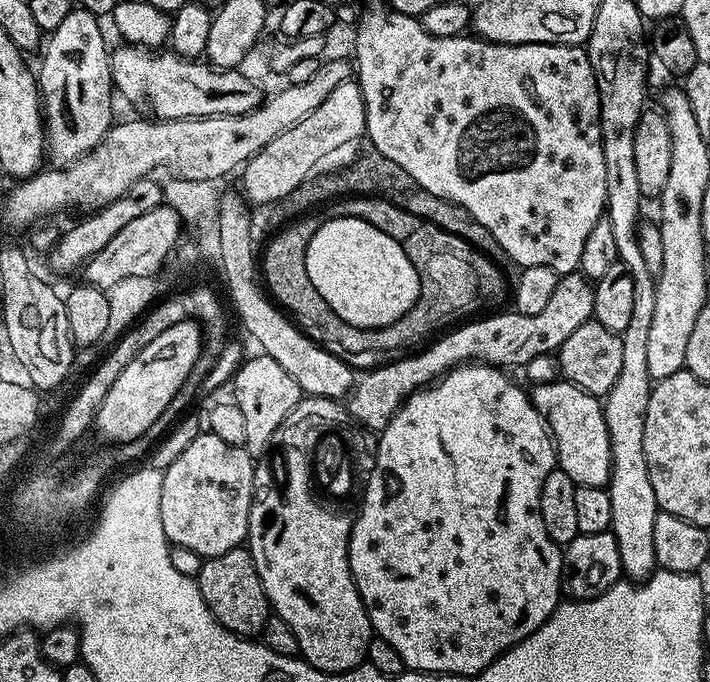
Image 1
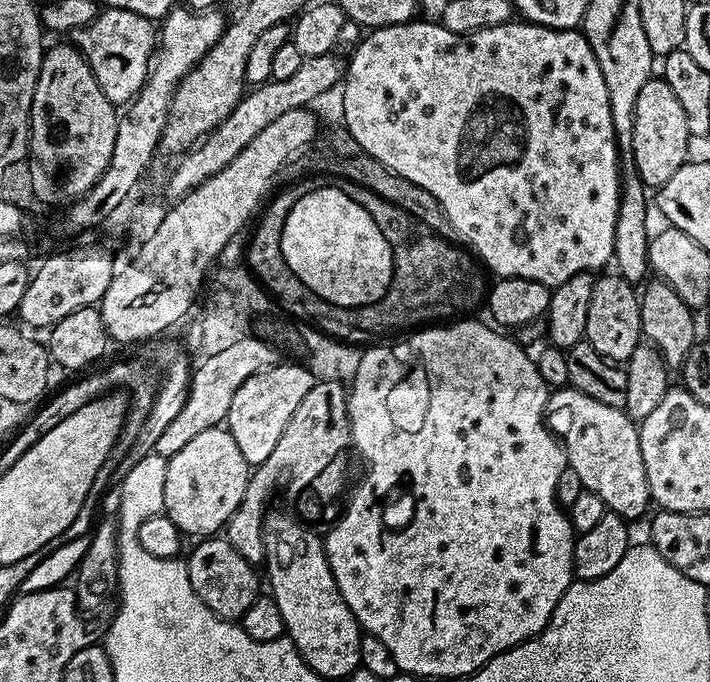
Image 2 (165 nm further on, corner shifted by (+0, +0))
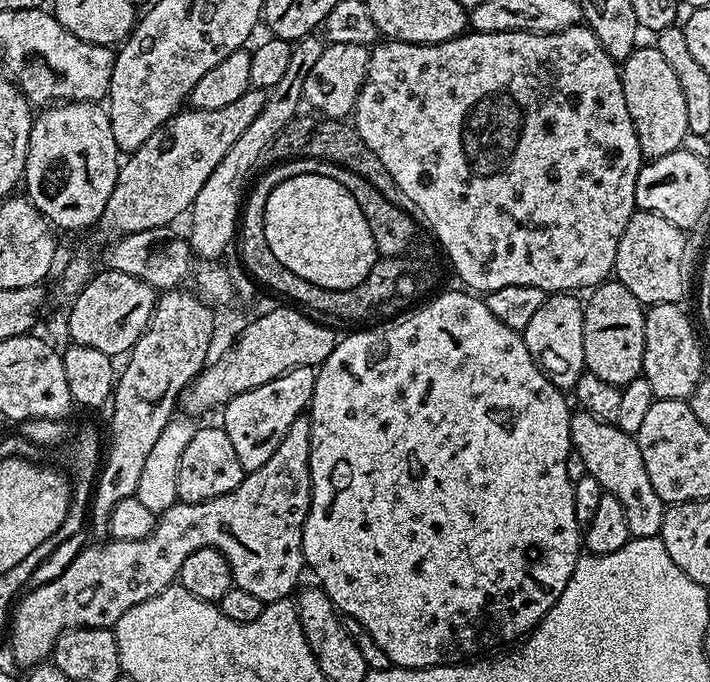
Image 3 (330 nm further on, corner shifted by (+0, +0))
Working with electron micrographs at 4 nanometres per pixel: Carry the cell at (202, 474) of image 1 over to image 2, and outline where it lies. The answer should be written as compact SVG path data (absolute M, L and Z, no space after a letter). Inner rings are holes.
M221 426L202 430L178 454L167 457L166 494L163 515L178 526L185 537L208 538L227 525L246 494L250 466L238 450L238 442Z

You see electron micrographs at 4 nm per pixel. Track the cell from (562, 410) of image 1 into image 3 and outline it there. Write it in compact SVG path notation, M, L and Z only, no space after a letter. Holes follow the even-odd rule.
M576 410L572 412L570 438L573 449L582 454L582 462L586 462L588 475L593 476L605 492L614 494L614 498L622 502L633 537L659 536L666 505L658 498L658 490L654 490L646 474L646 462L642 462L642 450L638 450L635 435L623 432L615 423L608 424L589 412Z

